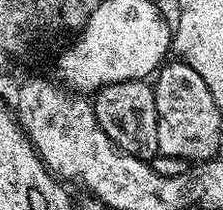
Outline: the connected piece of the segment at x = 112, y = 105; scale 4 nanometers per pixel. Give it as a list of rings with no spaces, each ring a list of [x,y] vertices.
[[[126,79],[120,83],[105,83],[98,88],[99,96],[94,96],[93,106],[95,116],[103,127],[103,134],[107,136],[120,150],[131,154],[135,158],[150,161],[159,154],[157,145],[157,105],[155,104],[155,89],[147,79]]]

